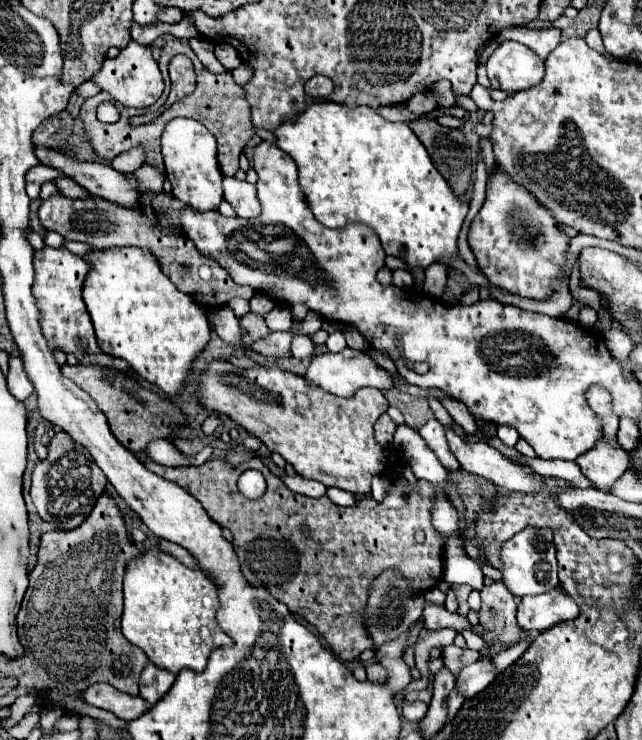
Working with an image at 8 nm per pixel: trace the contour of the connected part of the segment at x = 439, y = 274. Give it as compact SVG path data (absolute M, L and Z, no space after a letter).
M435 263L429 269L425 269L425 285L423 291L431 297L441 297L447 285L447 265Z

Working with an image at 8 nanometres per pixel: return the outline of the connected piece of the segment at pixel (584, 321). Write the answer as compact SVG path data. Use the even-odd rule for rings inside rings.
M581 307L581 311L579 311L579 323L583 327L593 327L595 321L597 321L597 313L591 307Z

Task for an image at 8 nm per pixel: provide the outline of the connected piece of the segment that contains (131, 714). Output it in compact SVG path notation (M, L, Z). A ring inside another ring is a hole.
M107 683L89 685L89 687L83 691L83 699L85 699L89 705L107 709L107 711L115 713L119 719L125 719L125 721L131 721L131 719L143 715L143 713L151 707L145 699L133 697L133 695L127 695L127 693L121 693L121 691L113 689L113 687L107 685Z

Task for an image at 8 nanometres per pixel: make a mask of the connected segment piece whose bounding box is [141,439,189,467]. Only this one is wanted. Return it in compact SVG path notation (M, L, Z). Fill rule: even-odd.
M157 439L153 443L149 443L145 447L145 451L141 451L141 459L151 459L155 463L163 463L163 465L169 465L169 467L175 467L175 465L189 465L189 461L177 453L175 445L165 441L165 439Z

